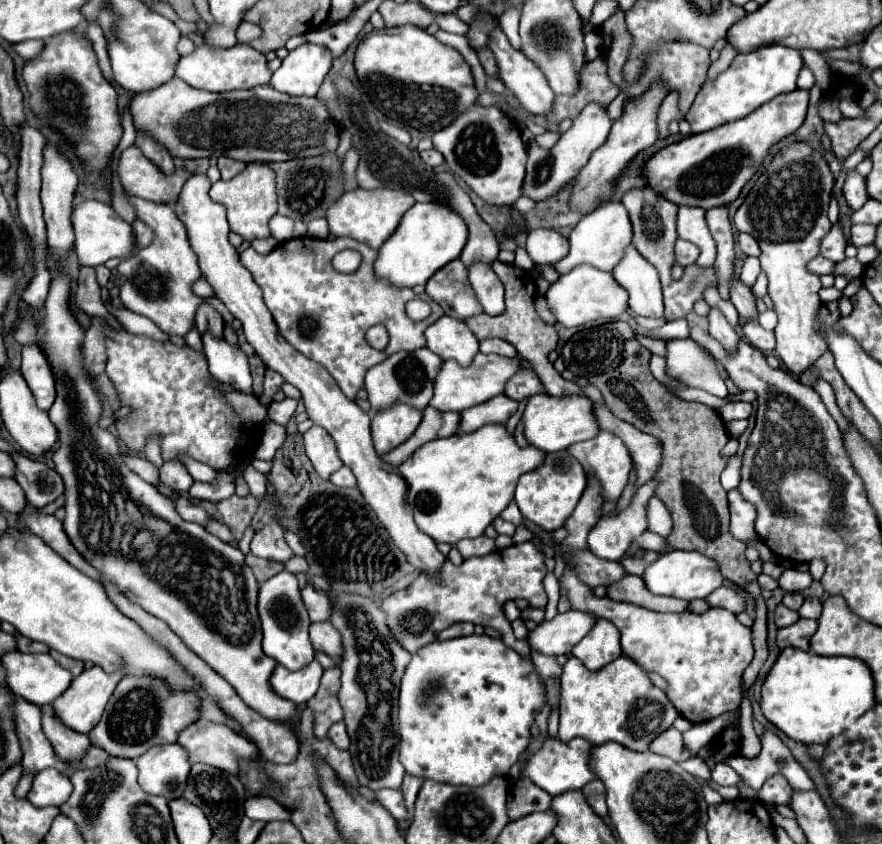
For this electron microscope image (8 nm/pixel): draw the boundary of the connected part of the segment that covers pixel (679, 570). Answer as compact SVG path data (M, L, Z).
M671 551L661 555L655 563L647 567L643 581L649 587L649 591L655 595L693 601L693 599L705 599L715 589L719 589L723 585L723 575L719 571L719 565L707 555L701 555L697 551Z

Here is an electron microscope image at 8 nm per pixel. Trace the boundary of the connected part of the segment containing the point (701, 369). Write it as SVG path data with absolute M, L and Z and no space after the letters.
M693 339L667 341L667 373L689 387L701 387L717 397L727 397L727 387L717 373L711 355Z

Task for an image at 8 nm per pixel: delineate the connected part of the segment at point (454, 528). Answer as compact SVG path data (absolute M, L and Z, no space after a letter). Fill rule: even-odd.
M481 427L473 435L453 435L447 439L433 439L419 447L409 459L405 459L397 471L409 483L407 499L413 509L413 517L417 527L433 537L435 543L449 543L453 545L465 537L479 537L489 523L509 505L513 499L513 491L517 485L519 475L535 469L543 461L541 451L533 451L533 447L521 449L513 437L507 435L505 427Z

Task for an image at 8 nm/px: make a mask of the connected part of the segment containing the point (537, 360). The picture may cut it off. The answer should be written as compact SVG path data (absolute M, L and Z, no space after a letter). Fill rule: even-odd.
M495 261L493 263L493 271L497 273L497 277L501 279L501 283L505 285L505 313L499 315L499 317L491 317L491 315L473 315L469 317L465 323L467 327L471 327L473 335L481 341L481 339L487 339L487 337L499 337L499 339L505 339L509 343L515 345L519 357L523 357L525 361L529 361L537 373L537 377L541 379L545 391L553 397L569 397L569 395L585 395L585 391L575 383L575 381L567 381L563 379L555 369L553 365L549 363L547 355L557 347L557 331L555 327L547 325L535 311L535 305L533 305L533 297L535 297L535 279L529 271L523 271L515 265L505 265L501 261Z

